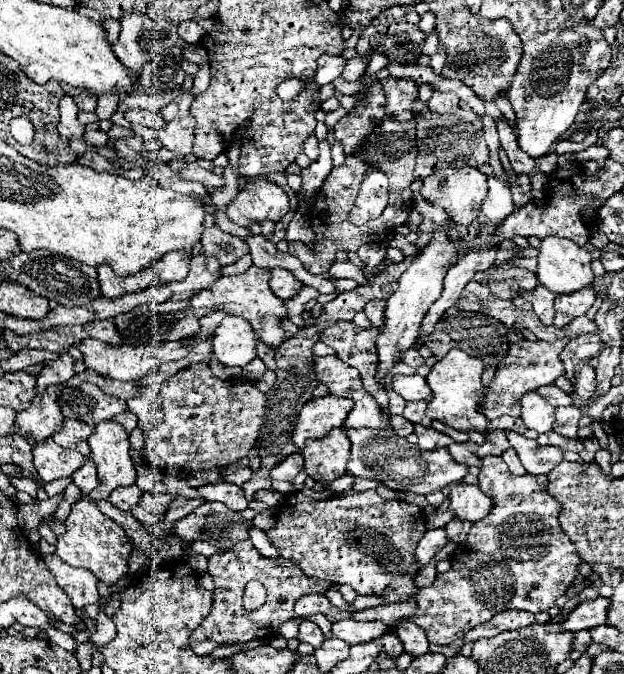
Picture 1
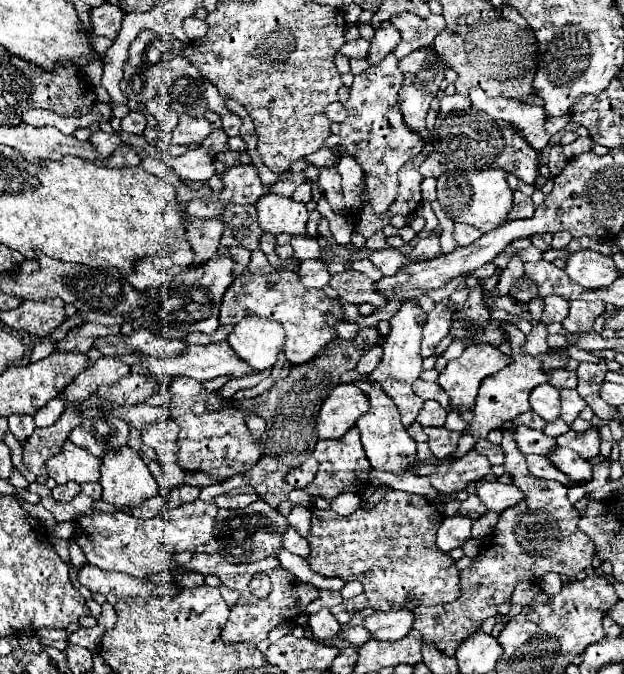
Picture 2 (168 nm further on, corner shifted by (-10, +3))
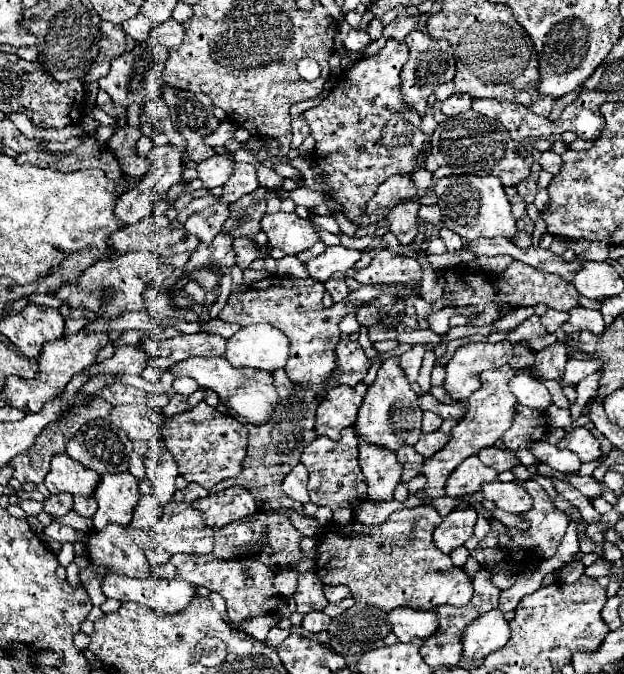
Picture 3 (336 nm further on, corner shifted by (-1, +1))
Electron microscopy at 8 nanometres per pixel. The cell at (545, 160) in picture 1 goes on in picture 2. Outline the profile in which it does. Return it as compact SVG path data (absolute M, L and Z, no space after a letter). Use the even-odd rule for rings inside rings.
M554 145L550 149L550 157L548 157L548 167L550 167L550 177L556 177L560 175L560 171L564 169L566 165L566 155L562 153L562 145Z

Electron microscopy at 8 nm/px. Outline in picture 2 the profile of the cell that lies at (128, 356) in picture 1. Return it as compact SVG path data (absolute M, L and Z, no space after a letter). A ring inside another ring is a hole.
M226 341L222 343L214 343L214 345L190 345L188 351L180 357L174 357L174 359L162 359L162 357L148 357L148 355L142 355L142 365L150 371L150 373L156 373L156 375L168 375L168 377L180 377L180 375L186 375L186 377L192 377L196 381L208 381L208 379L216 379L220 375L228 375L228 377L246 377L246 375L252 375L256 373L256 369L248 367L248 363L244 363L234 351L232 347L228 347Z

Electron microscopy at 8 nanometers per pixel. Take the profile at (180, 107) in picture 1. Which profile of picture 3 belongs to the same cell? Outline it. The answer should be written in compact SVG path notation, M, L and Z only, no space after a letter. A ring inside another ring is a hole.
M167 143L153 147L149 161L151 171L139 181L139 185L123 193L117 201L117 217L128 226L134 225L152 213L153 200L162 198L171 185L181 181L183 153L175 145Z

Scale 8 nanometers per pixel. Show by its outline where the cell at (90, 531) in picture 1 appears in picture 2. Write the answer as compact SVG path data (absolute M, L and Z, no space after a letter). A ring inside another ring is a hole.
M200 499L184 503L164 513L164 517L154 519L136 519L124 511L92 513L76 521L74 539L80 541L78 545L82 547L90 565L104 571L128 573L132 577L150 577L154 573L166 571L166 563L172 553L216 553L216 515L218 507L214 503L204 503Z

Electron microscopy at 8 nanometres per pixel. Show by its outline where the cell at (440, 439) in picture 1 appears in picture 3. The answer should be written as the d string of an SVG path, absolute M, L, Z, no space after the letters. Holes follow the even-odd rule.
M433 431L433 433L421 433L415 451L421 453L425 459L433 457L439 449L443 449L449 441L449 433L441 433L441 431Z

